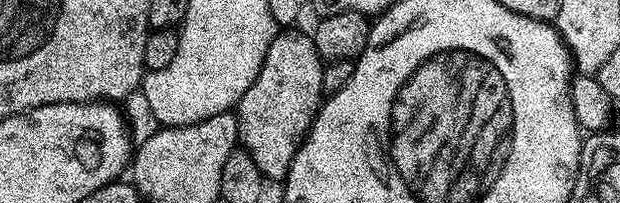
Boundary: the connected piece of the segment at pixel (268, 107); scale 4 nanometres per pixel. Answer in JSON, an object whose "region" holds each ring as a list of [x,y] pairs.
{"region":[[[281,30],[274,41],[270,41],[270,49],[266,49],[266,61],[262,61],[262,69],[254,85],[246,89],[234,108],[239,146],[248,152],[254,165],[258,165],[268,181],[287,179],[296,150],[303,143],[304,136],[312,130],[324,95],[322,73],[325,64],[316,52],[311,34],[303,35],[294,30]]]}

